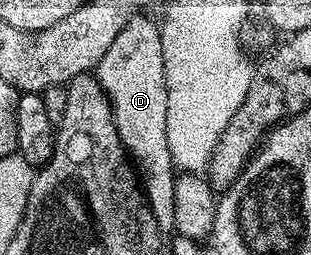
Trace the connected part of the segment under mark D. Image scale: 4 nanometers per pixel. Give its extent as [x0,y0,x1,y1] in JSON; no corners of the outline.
[94,16,178,231]

